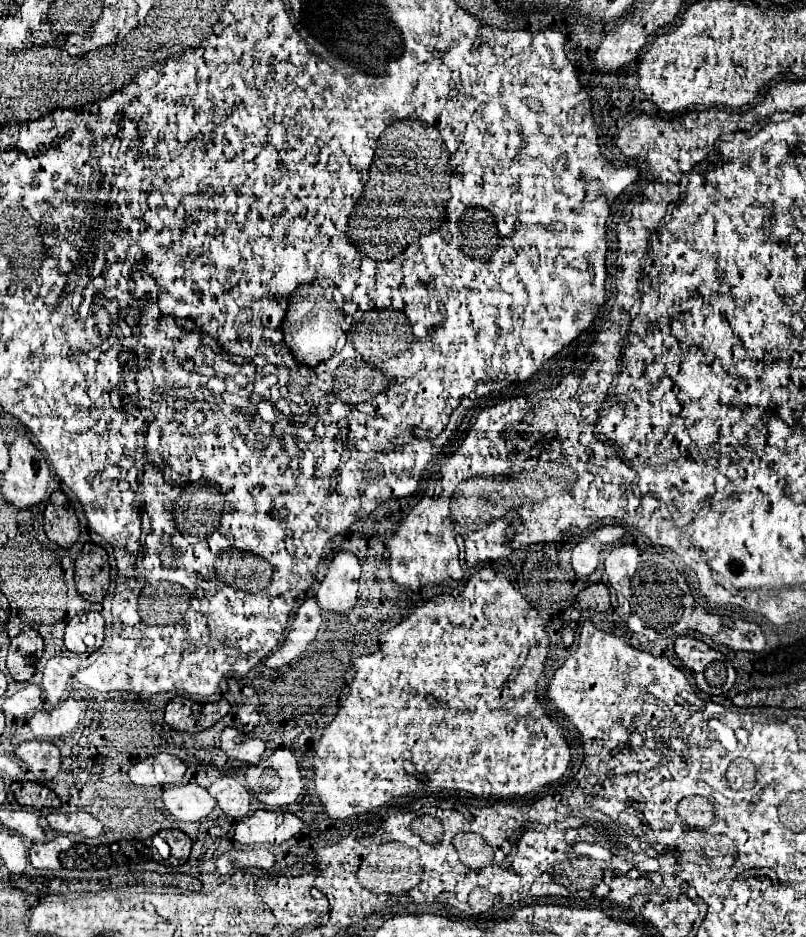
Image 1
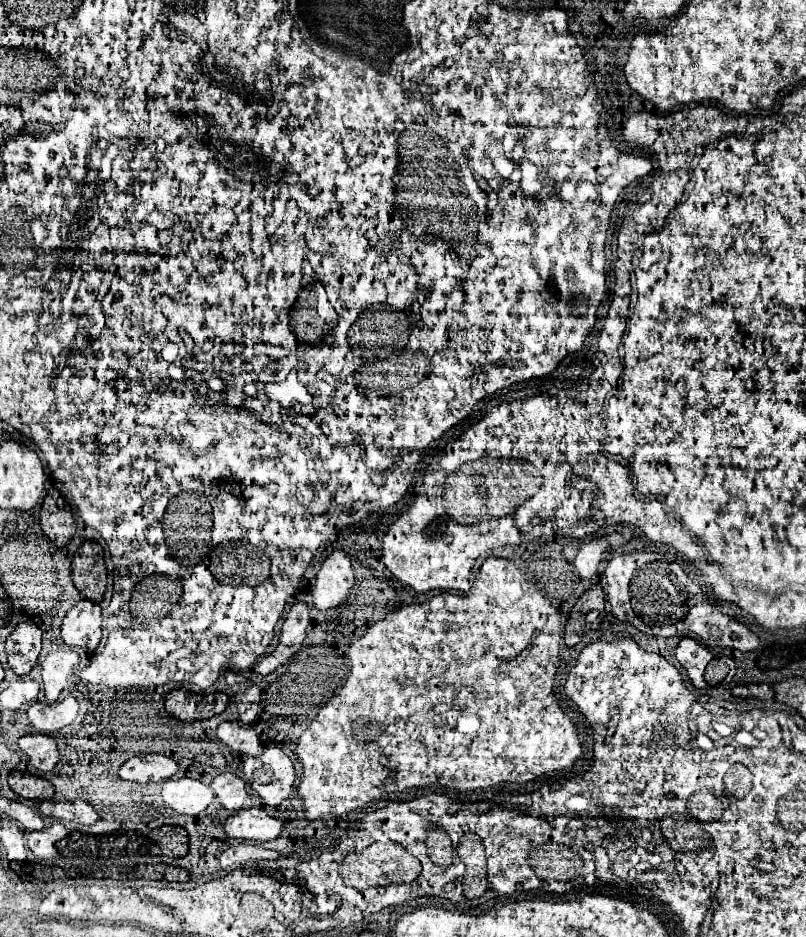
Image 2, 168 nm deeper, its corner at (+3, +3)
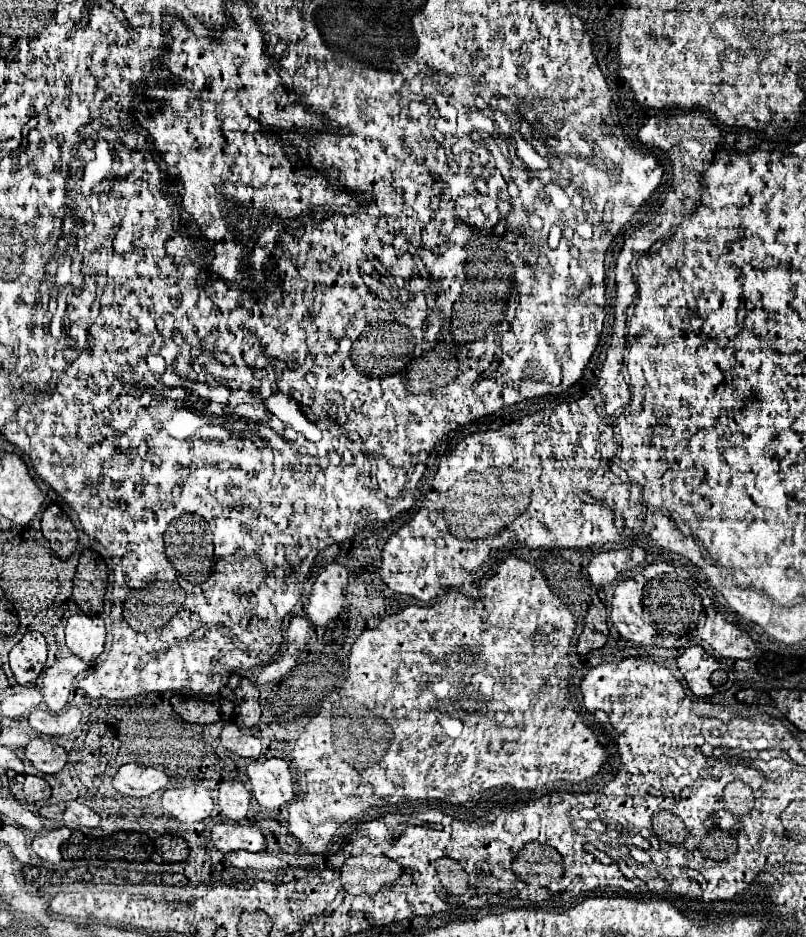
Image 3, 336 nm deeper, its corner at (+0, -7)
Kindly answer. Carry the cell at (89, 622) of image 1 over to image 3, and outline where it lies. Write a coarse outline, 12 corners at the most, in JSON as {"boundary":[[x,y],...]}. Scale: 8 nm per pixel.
{"boundary":[[71,615],[65,641],[73,655],[93,661],[105,645],[99,615]]}

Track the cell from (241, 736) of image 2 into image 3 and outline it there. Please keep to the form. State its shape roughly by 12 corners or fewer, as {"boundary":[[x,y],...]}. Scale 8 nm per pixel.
{"boundary":[[235,723],[221,731],[221,743],[231,753],[257,759],[261,743]]}

